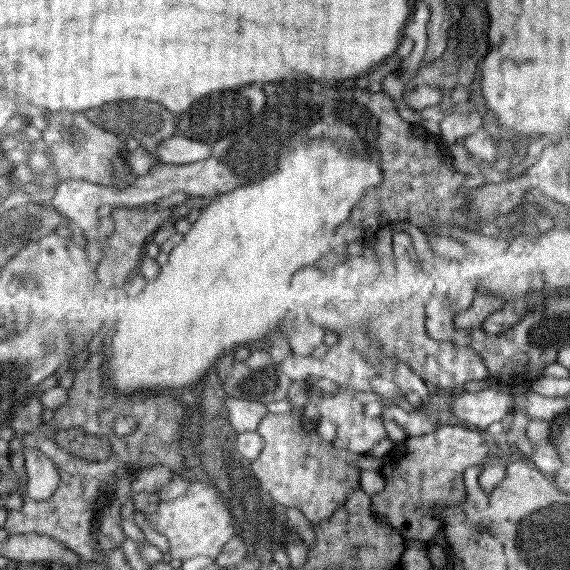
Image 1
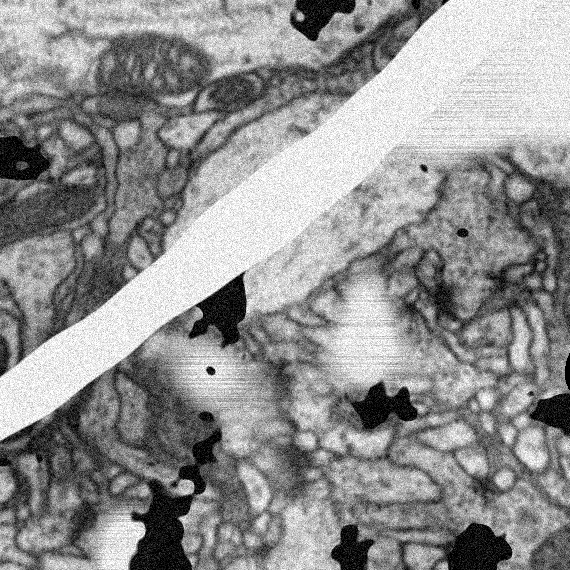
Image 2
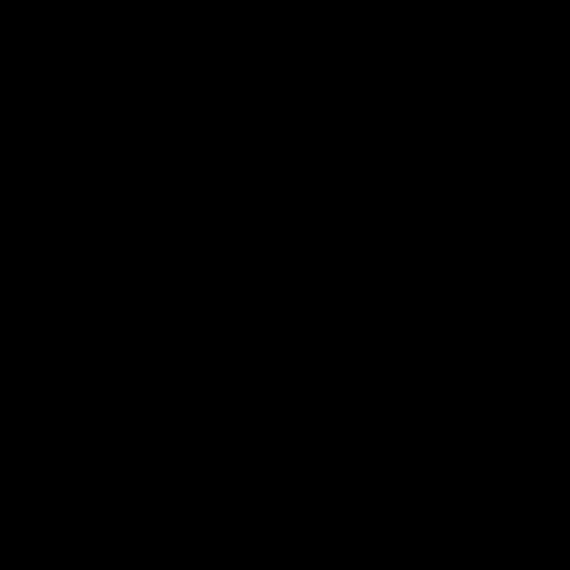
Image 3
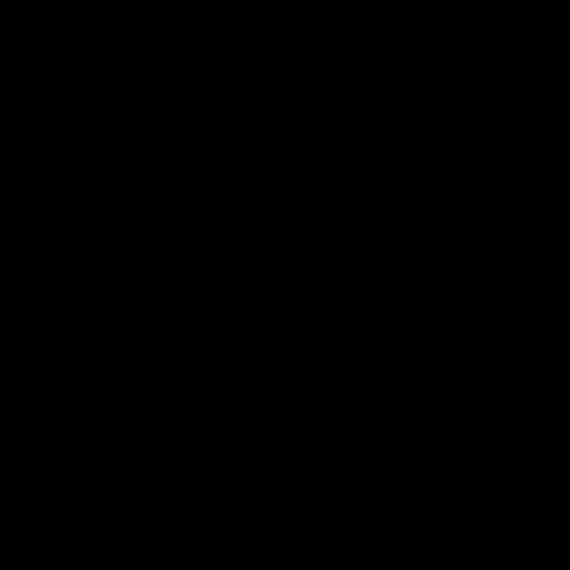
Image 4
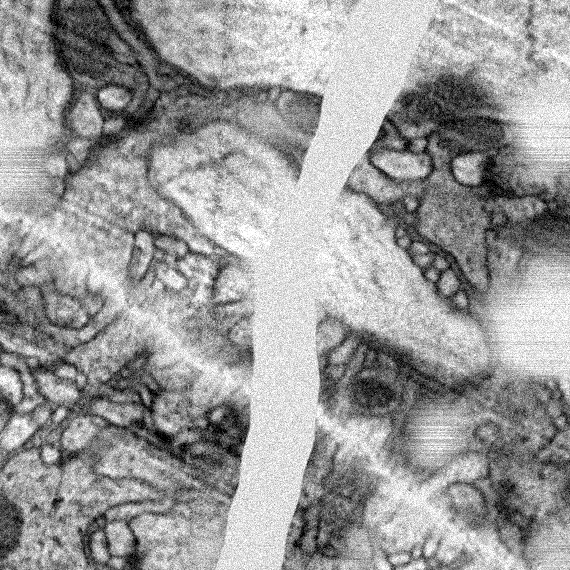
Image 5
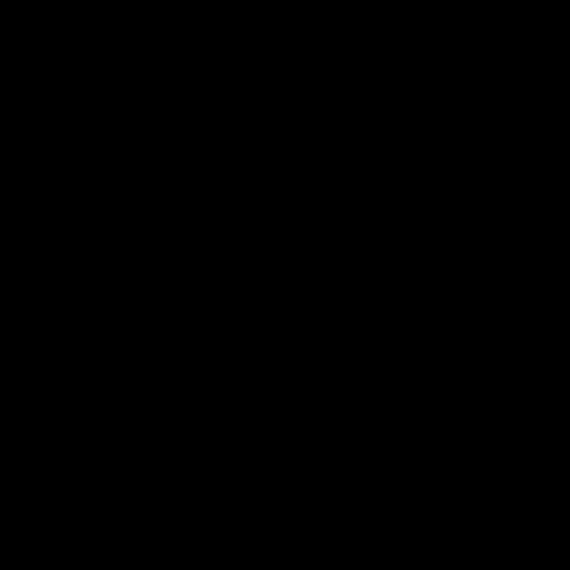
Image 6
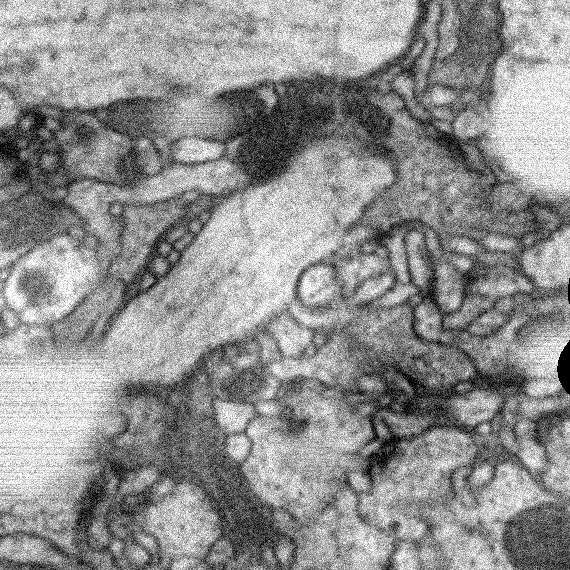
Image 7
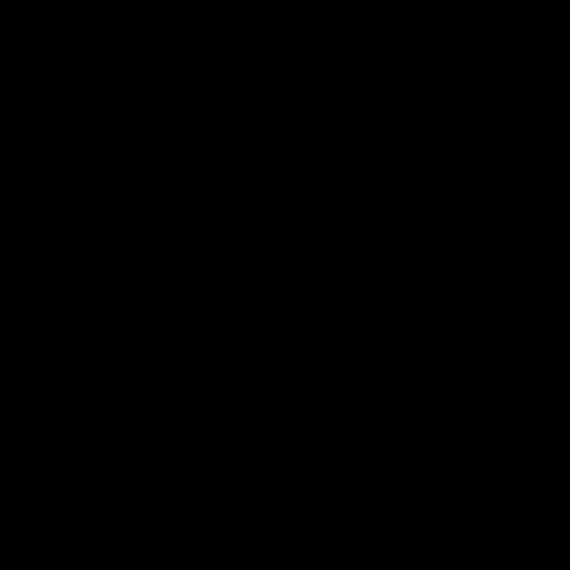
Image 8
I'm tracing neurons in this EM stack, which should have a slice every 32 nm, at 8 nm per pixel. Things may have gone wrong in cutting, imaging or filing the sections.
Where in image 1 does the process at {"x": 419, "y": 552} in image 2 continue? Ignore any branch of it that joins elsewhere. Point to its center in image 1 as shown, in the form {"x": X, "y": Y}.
{"x": 415, "y": 560}

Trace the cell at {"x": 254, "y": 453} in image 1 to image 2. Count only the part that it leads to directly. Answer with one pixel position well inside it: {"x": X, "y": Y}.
{"x": 258, "y": 492}

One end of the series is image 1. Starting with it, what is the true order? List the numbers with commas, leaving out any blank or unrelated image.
1, 7, 5, 2

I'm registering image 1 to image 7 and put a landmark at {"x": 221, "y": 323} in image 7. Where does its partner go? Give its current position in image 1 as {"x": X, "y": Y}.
{"x": 232, "y": 318}

